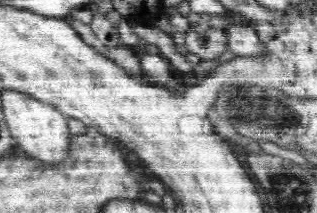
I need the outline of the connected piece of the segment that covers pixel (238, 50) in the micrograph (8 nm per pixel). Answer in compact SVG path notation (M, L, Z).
M251 23L225 31L230 53L237 57L266 57L266 48Z

